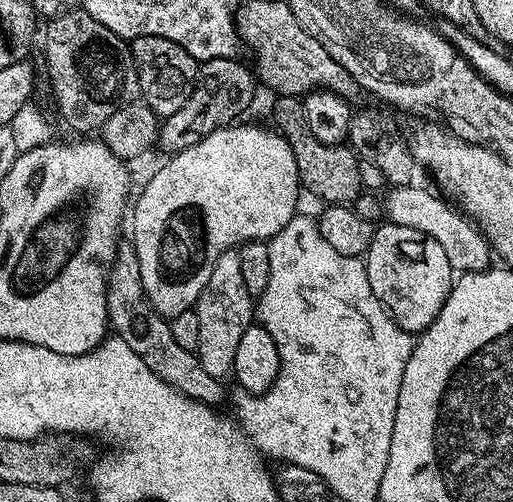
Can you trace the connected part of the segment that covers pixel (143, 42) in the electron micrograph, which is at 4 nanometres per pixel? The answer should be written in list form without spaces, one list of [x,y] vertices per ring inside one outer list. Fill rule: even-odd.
[[[137,36],[129,41],[130,53],[136,66],[136,78],[141,103],[147,104],[160,118],[176,114],[184,102],[188,102],[188,94],[192,94],[194,83],[198,77],[199,61],[184,50],[176,42],[159,36]]]

